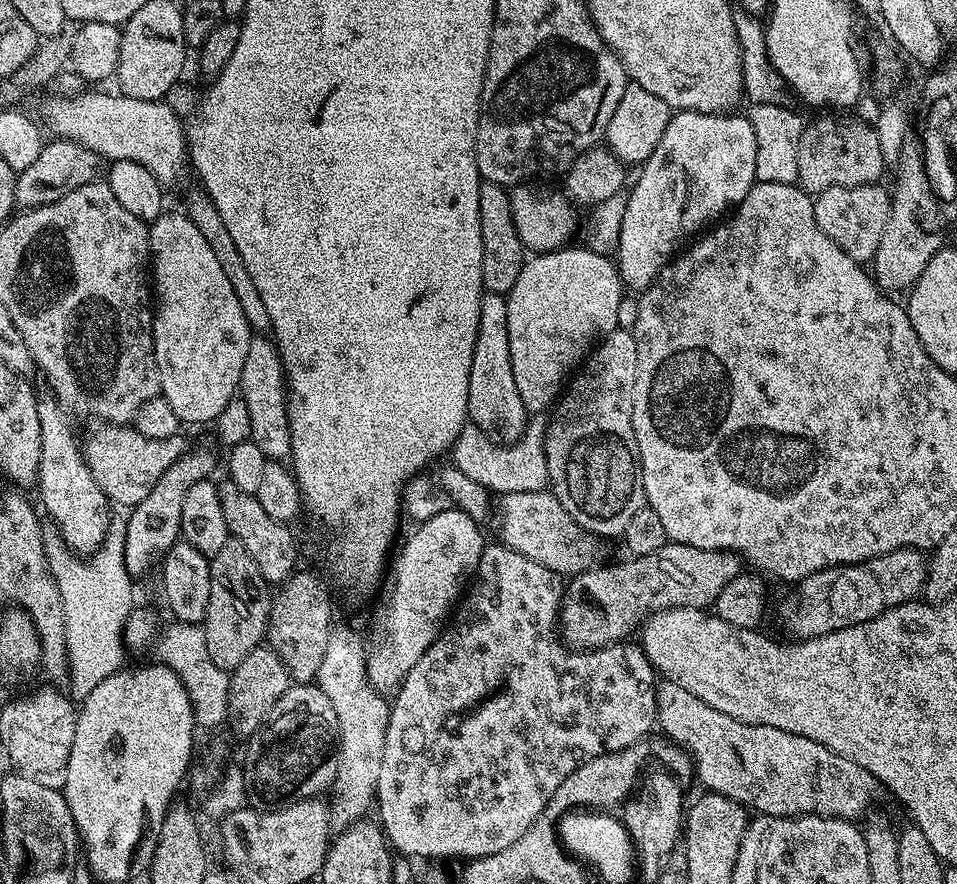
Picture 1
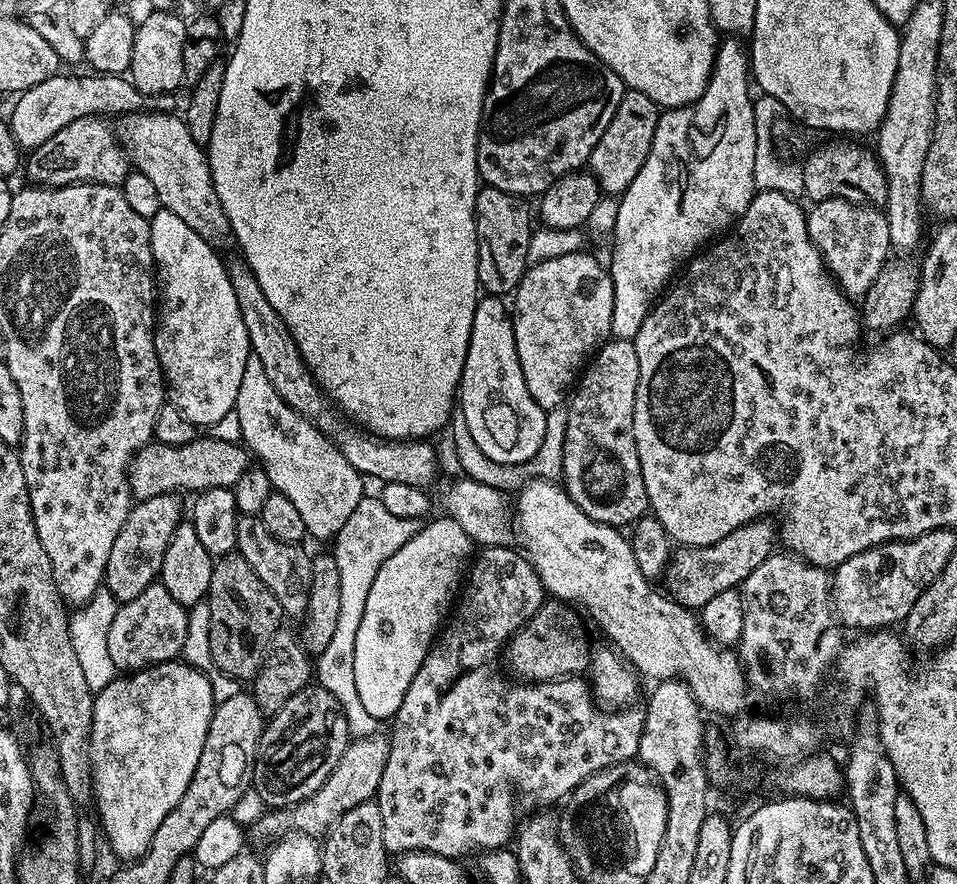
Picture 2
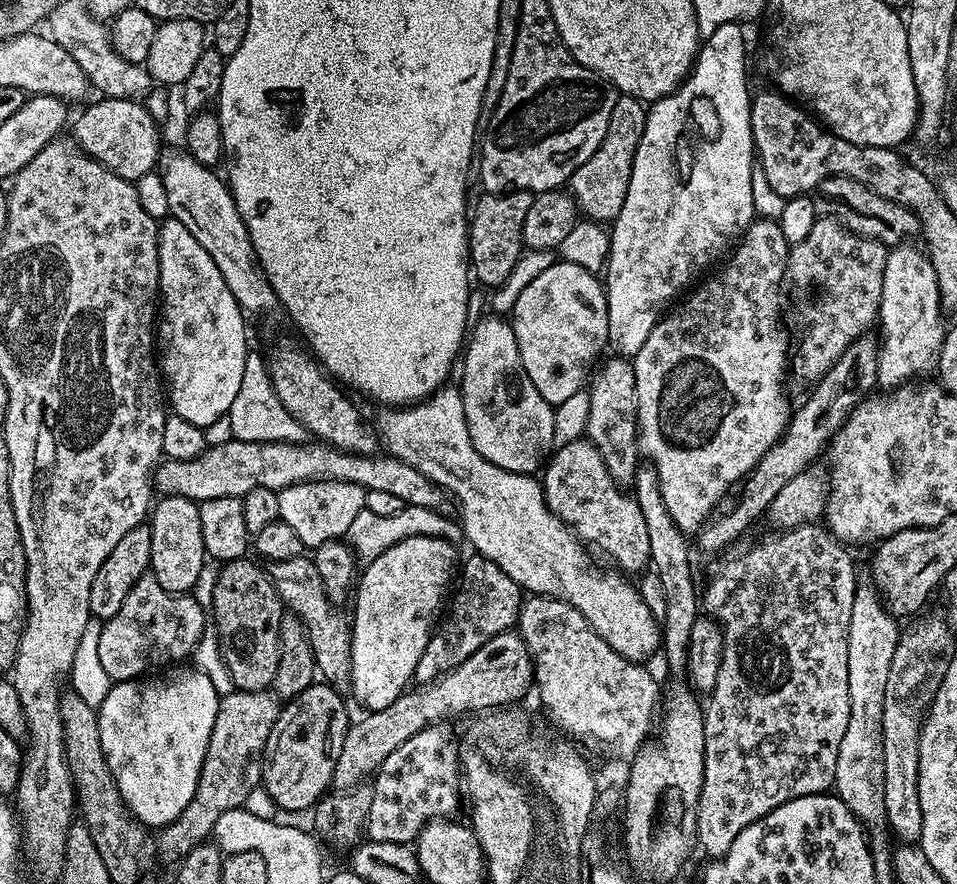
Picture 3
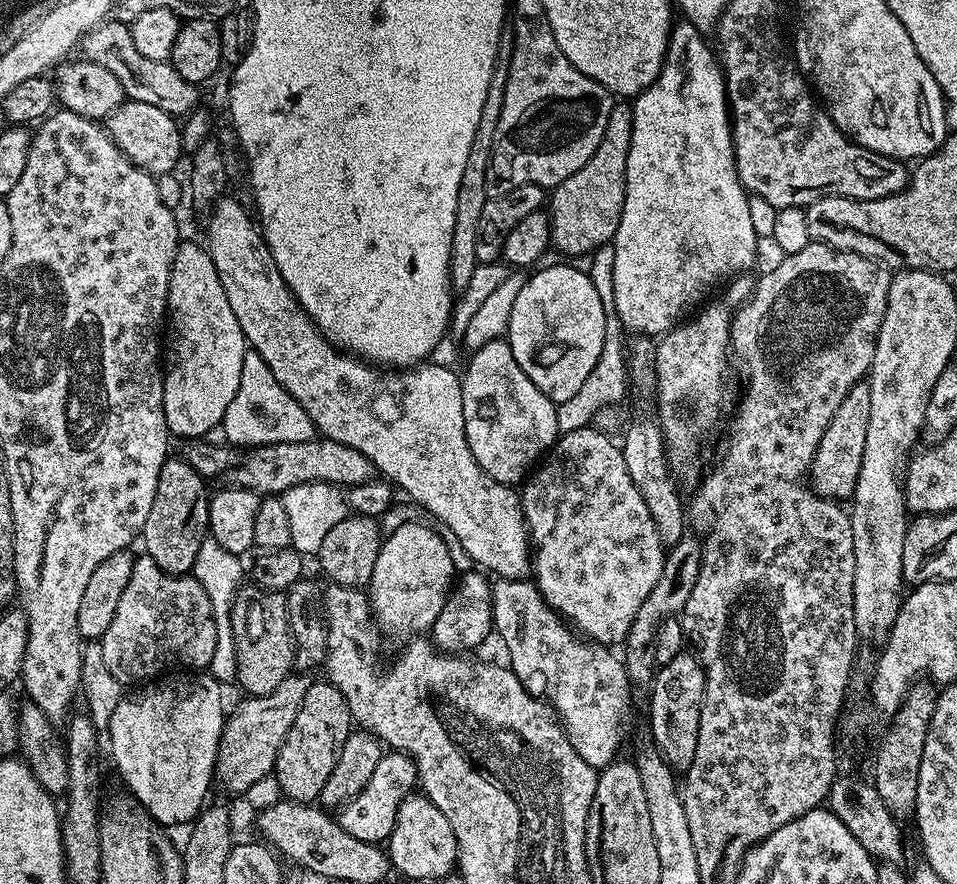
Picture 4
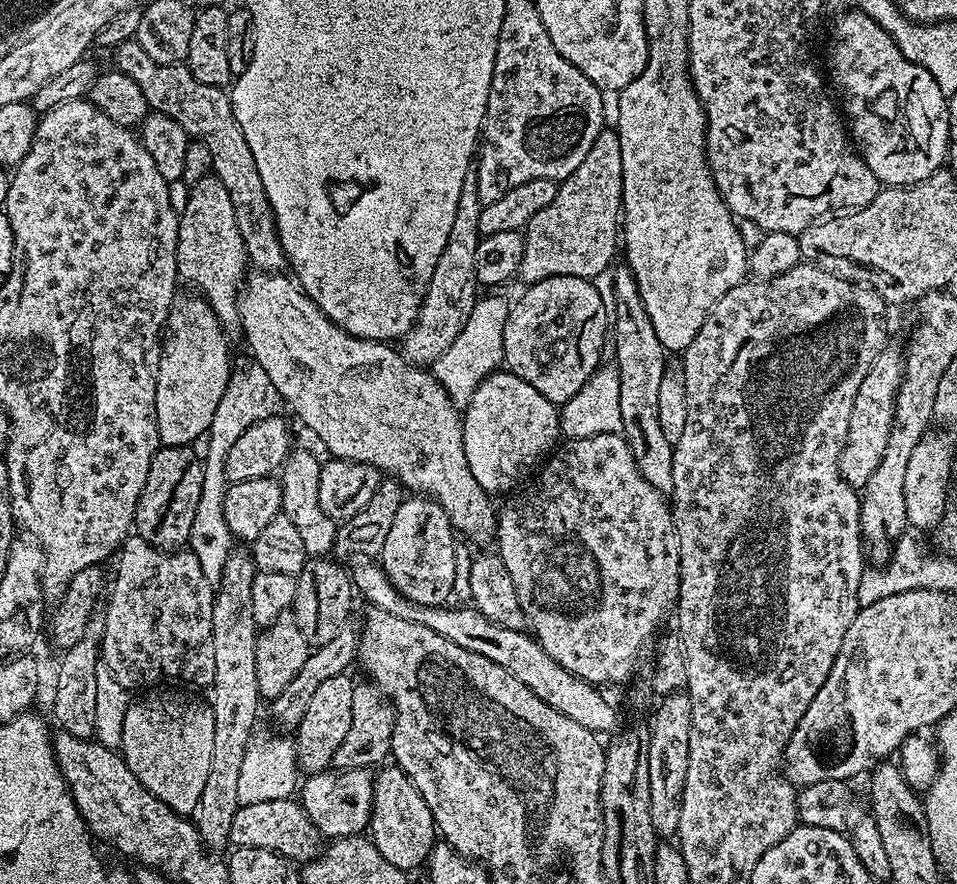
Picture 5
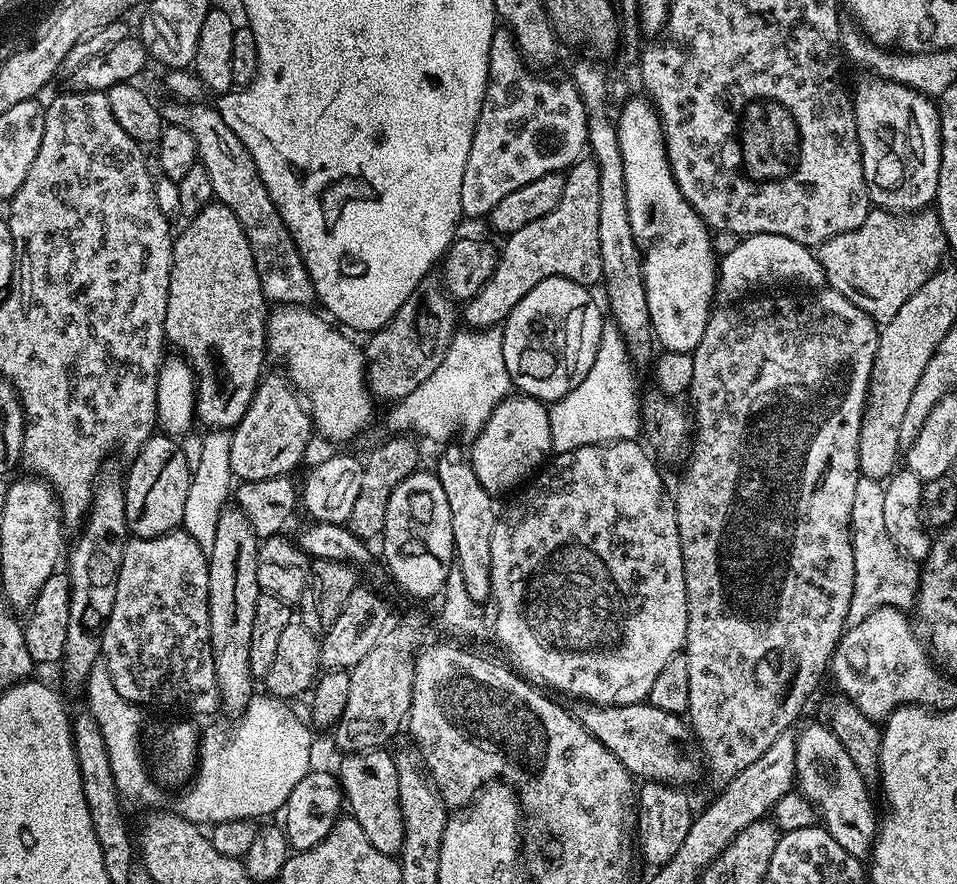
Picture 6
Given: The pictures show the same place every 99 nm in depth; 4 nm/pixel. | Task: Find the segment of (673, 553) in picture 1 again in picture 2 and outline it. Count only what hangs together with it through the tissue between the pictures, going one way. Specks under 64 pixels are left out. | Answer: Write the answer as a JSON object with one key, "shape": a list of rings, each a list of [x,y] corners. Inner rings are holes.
{"shape":[[[761,518],[744,524],[710,546],[681,547],[673,555],[666,573],[671,599],[683,608],[698,610],[706,606],[710,598],[722,594],[722,590],[739,589],[744,580],[750,578],[750,574],[754,574],[754,570],[758,570],[768,556],[773,555],[772,543],[777,543],[778,528],[772,522],[771,519]],[[552,598],[545,599],[536,613],[529,618],[523,628],[519,628],[513,636],[508,639],[508,643],[502,653],[503,663],[508,663],[508,668],[513,672],[513,677],[524,682],[539,682],[542,680],[563,680],[575,677],[577,674],[589,667],[590,648],[584,645],[584,640],[580,637],[580,620],[577,609],[572,606],[558,606],[557,601]]]}

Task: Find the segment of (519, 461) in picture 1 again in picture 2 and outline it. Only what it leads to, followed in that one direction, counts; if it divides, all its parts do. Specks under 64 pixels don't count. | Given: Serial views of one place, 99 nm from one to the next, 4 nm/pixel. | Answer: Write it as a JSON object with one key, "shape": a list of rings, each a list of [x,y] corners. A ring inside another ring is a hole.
{"shape":[[[567,407],[554,408],[547,413],[546,438],[543,440],[543,444],[537,454],[525,464],[498,463],[484,455],[470,434],[466,416],[464,416],[461,408],[453,411],[452,418],[448,423],[448,431],[450,430],[452,434],[454,452],[461,468],[464,470],[463,475],[467,479],[482,482],[483,485],[488,485],[503,492],[511,492],[510,490],[514,492],[523,488],[529,479],[555,481],[561,477],[562,446],[565,444],[567,421]]]}

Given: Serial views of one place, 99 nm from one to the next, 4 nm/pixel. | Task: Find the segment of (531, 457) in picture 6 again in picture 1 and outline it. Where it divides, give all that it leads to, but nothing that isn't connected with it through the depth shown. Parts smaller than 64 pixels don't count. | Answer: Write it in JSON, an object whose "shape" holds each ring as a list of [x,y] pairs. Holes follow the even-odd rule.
{"shape":[[[493,292],[480,300],[478,338],[475,339],[474,361],[470,368],[467,390],[469,419],[500,445],[513,444],[523,437],[528,411],[514,383],[510,364],[509,327],[506,323],[508,301]]]}

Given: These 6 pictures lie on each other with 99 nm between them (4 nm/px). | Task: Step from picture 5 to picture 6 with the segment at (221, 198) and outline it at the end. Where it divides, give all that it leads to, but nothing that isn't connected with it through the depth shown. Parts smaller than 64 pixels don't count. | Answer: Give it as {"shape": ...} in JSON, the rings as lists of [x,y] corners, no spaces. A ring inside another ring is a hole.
{"shape":[[[219,202],[207,204],[197,216],[191,217],[185,224],[188,225],[181,232],[177,231],[175,233],[172,242],[172,269],[170,270],[170,290],[166,298],[164,339],[171,347],[173,344],[174,347],[181,348],[185,352],[181,353],[186,357],[188,363],[192,365],[192,371],[196,373],[196,420],[199,423],[204,423],[205,425],[203,427],[208,430],[231,430],[235,428],[239,420],[246,414],[246,410],[256,393],[256,388],[260,385],[262,373],[265,371],[263,368],[264,360],[266,361],[268,313],[270,308],[265,301],[264,291],[260,285],[258,270],[254,262],[254,254],[250,250],[250,242],[246,242],[246,234],[242,230],[238,218],[234,218],[234,214],[225,204]]]}

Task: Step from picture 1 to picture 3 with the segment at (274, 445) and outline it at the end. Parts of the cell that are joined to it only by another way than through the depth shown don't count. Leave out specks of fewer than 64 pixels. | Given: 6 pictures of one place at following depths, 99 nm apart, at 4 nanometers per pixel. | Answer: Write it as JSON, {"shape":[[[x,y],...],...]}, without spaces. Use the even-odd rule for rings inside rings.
{"shape":[[[256,350],[249,351],[246,366],[242,369],[242,386],[234,397],[234,406],[228,411],[233,437],[237,440],[265,440],[266,442],[286,442],[287,444],[303,444],[310,434],[295,420],[278,400],[274,386],[270,382],[268,361]],[[311,480],[295,484],[281,489],[277,496],[280,519],[294,529],[308,550],[314,550],[322,542],[347,537],[351,522],[366,507],[365,488],[337,480]]]}

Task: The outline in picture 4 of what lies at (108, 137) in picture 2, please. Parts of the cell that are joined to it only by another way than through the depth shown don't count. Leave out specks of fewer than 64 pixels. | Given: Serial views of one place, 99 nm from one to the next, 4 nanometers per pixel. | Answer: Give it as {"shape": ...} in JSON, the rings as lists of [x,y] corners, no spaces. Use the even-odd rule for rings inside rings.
{"shape":[[[125,99],[118,110],[108,115],[106,121],[108,136],[142,170],[157,178],[177,171],[176,163],[182,157],[180,147],[180,124],[177,117],[166,110],[158,110],[158,106],[150,106],[146,102]]]}

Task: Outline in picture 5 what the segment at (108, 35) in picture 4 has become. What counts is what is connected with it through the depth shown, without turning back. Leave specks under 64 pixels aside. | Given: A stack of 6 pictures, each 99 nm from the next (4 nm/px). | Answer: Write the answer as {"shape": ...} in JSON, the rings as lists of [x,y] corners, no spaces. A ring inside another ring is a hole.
{"shape":[[[134,38],[126,40],[114,49],[116,55],[115,67],[126,73],[142,90],[149,109],[154,112],[166,114],[166,118],[174,118],[182,130],[186,130],[192,140],[200,140],[210,150],[212,159],[212,172],[226,186],[230,193],[230,203],[234,205],[234,218],[238,218],[238,234],[242,234],[244,249],[248,255],[248,263],[261,272],[283,273],[288,268],[288,259],[282,250],[282,242],[278,238],[276,219],[270,206],[270,198],[266,198],[266,186],[262,186],[262,177],[258,175],[258,166],[254,166],[254,154],[250,154],[250,146],[234,118],[232,97],[224,88],[206,86],[206,82],[198,82],[194,74],[190,74],[187,63],[159,64],[142,50],[142,46]]]}

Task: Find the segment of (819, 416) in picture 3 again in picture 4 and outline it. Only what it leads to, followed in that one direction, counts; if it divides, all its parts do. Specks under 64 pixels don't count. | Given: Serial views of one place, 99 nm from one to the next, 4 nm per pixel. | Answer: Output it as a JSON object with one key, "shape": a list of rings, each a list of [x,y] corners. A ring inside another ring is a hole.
{"shape":[[[685,538],[665,555],[662,578],[658,578],[654,590],[650,590],[646,602],[642,602],[642,606],[628,631],[628,639],[622,648],[624,668],[628,671],[628,679],[632,681],[633,685],[651,685],[658,671],[656,628],[666,618],[683,613],[686,598],[690,598],[690,594],[694,590],[694,582],[698,580],[701,551],[702,544],[699,539]]]}

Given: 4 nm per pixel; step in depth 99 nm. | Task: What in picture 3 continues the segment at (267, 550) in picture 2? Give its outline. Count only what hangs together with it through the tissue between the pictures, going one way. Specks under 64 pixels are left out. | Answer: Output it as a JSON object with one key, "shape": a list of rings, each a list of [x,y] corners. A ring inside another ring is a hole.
{"shape":[[[307,555],[285,560],[273,560],[267,565],[266,571],[272,578],[272,585],[280,595],[285,609],[298,618],[306,626],[306,634],[310,634],[310,646],[314,650],[316,671],[327,683],[333,686],[347,685],[352,679],[351,674],[351,644],[352,629],[344,622],[341,609],[333,605],[322,586],[322,577],[318,574],[318,566]]]}

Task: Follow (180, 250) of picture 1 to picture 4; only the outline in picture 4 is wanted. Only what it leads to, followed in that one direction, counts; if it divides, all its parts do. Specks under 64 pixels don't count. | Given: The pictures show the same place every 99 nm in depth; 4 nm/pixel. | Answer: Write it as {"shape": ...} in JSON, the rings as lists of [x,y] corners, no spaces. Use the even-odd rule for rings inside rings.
{"shape":[[[181,243],[174,254],[174,262],[170,270],[170,286],[168,287],[167,327],[172,327],[172,341],[166,344],[166,371],[164,372],[164,409],[166,410],[166,426],[173,437],[202,438],[212,426],[218,426],[226,414],[226,406],[230,406],[234,394],[238,394],[238,378],[242,378],[242,358],[246,351],[246,341],[242,334],[242,326],[238,326],[238,318],[234,318],[234,310],[230,310],[230,301],[226,298],[226,290],[222,290],[222,282],[218,278],[218,270],[214,270],[214,262],[210,258],[207,247],[196,244]]]}

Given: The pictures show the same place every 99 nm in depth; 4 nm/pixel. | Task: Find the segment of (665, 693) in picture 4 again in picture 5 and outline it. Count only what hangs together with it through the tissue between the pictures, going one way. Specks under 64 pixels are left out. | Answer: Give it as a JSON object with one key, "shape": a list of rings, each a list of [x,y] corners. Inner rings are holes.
{"shape":[[[687,691],[673,692],[659,701],[650,719],[652,737],[648,743],[650,766],[650,822],[657,837],[675,837],[678,814],[682,810],[682,790],[686,786],[686,766],[690,766],[690,698]]]}

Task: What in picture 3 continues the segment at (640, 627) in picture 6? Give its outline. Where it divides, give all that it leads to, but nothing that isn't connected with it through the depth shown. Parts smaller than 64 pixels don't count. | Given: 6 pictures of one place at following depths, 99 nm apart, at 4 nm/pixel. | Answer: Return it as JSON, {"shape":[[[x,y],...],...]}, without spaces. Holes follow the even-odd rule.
{"shape":[[[579,438],[557,447],[543,472],[542,483],[548,509],[568,525],[585,545],[605,552],[616,563],[613,565],[625,574],[640,574],[649,567],[650,537],[646,531],[646,518],[642,518],[642,510],[638,510],[635,495],[624,493],[627,491],[617,484],[602,454],[598,454],[589,440]]]}

